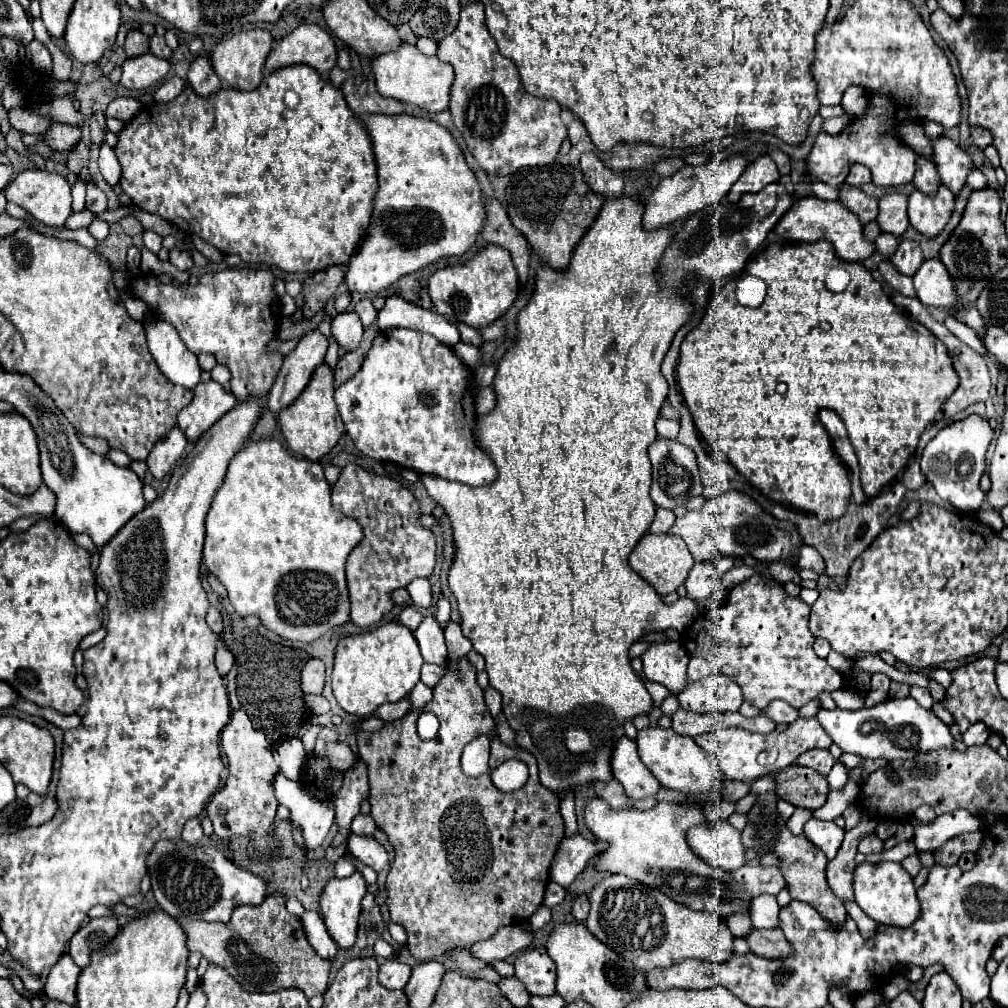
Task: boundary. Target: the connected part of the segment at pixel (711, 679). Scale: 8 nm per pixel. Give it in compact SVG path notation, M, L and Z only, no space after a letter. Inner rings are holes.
M710 674L696 682L690 682L684 692L676 694L684 710L706 714L706 712L736 712L742 704L742 690L734 680L722 674Z

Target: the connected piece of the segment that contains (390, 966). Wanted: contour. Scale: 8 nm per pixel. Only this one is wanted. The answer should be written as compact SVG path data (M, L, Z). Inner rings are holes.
M388 958L382 966L380 966L380 984L388 990L398 990L398 988L404 988L408 984L412 976L412 968L408 964L402 964L398 960L392 960Z

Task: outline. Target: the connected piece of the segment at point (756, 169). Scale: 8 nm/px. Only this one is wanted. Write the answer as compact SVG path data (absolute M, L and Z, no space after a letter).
M760 156L756 158L746 172L738 178L738 182L730 188L728 192L728 202L736 202L740 200L742 194L746 192L760 192L766 184L778 180L778 168L774 164L774 160L770 156Z

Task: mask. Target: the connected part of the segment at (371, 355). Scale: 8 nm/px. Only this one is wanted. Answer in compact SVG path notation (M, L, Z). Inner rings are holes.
M394 328L376 336L364 358L360 372L336 390L336 404L344 428L356 448L382 462L410 468L418 474L434 474L470 486L484 486L496 478L492 460L478 448L474 440L474 380L468 368L454 356L450 346L440 344L434 336Z

